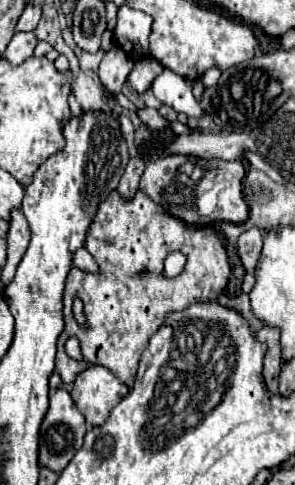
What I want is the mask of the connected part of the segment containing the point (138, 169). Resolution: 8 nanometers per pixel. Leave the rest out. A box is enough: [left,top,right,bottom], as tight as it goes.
[118,157,146,201]

